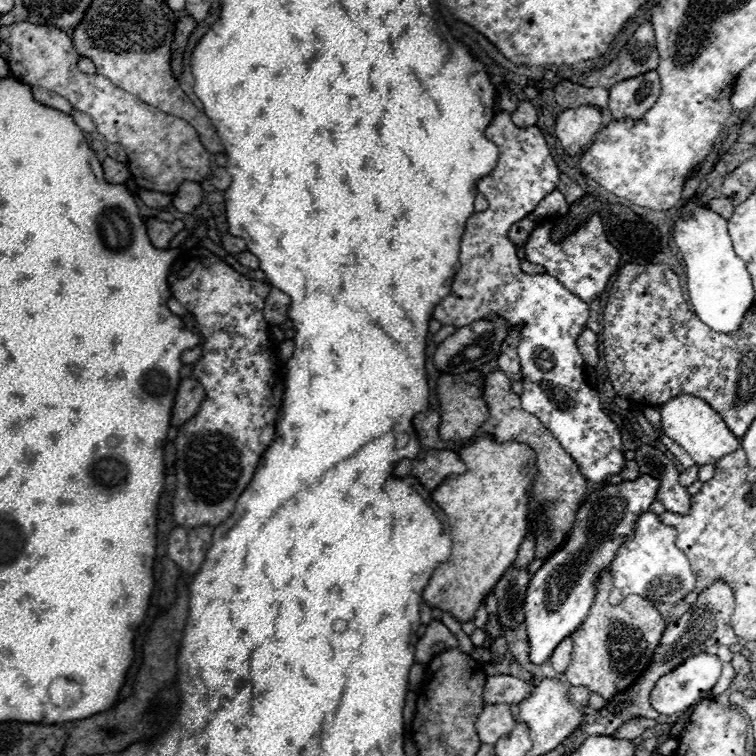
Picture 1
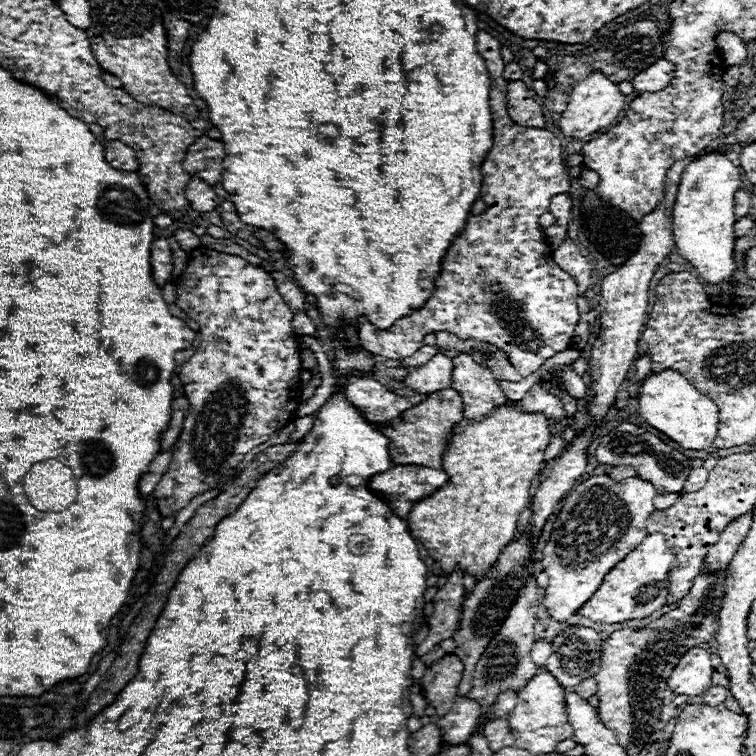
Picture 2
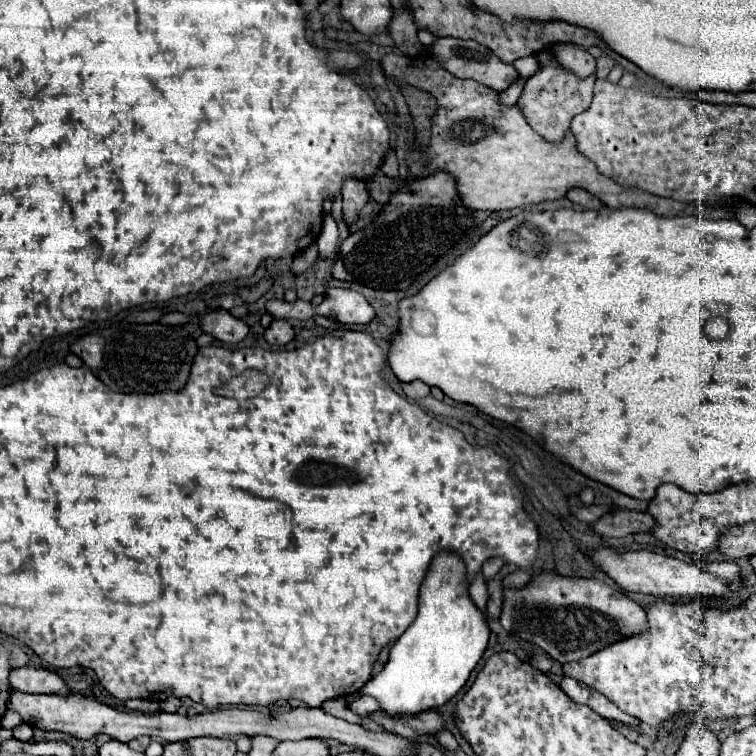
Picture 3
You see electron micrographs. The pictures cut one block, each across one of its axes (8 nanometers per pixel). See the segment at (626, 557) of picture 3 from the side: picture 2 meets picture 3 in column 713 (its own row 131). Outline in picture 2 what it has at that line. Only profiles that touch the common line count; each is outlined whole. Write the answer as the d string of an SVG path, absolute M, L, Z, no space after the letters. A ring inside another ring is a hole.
M596 72L574 86L568 106L562 112L562 118L559 119L559 127L565 136L584 140L588 134L594 134L606 128L608 124L614 124L622 108L624 108L624 94L618 90L618 84L610 82L606 76Z

